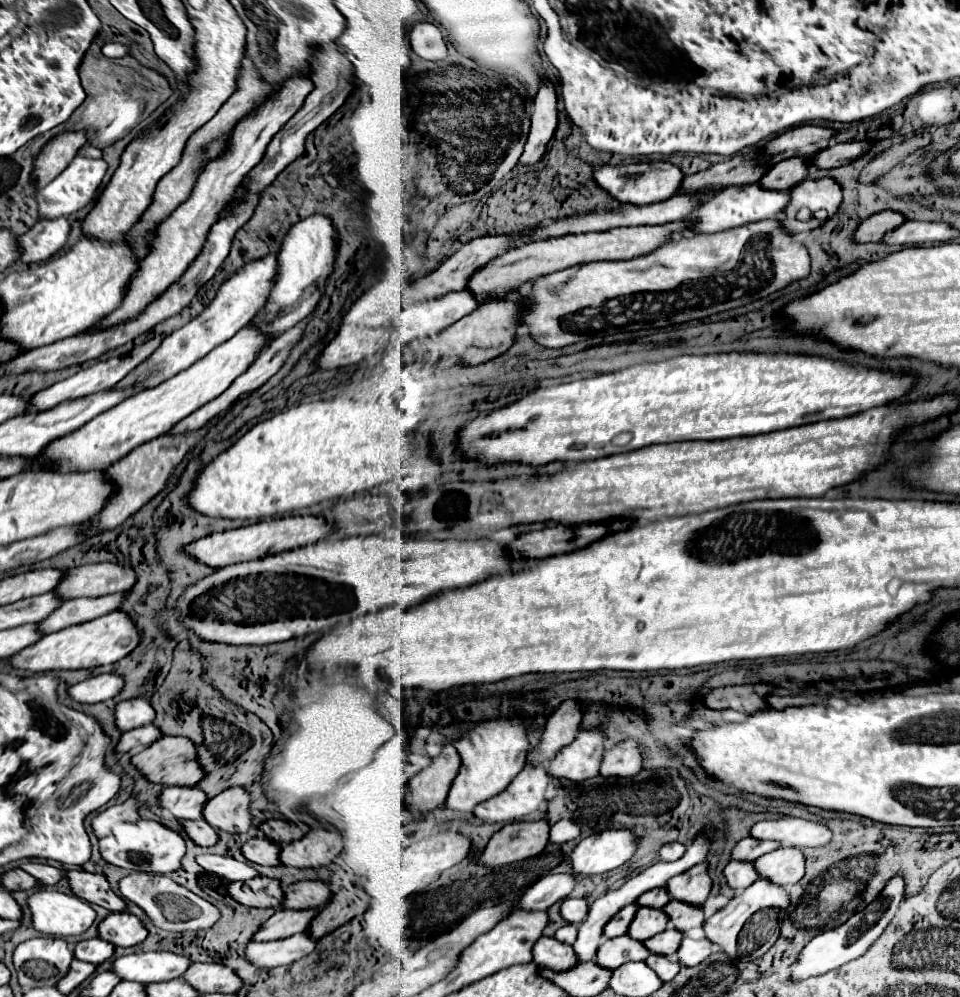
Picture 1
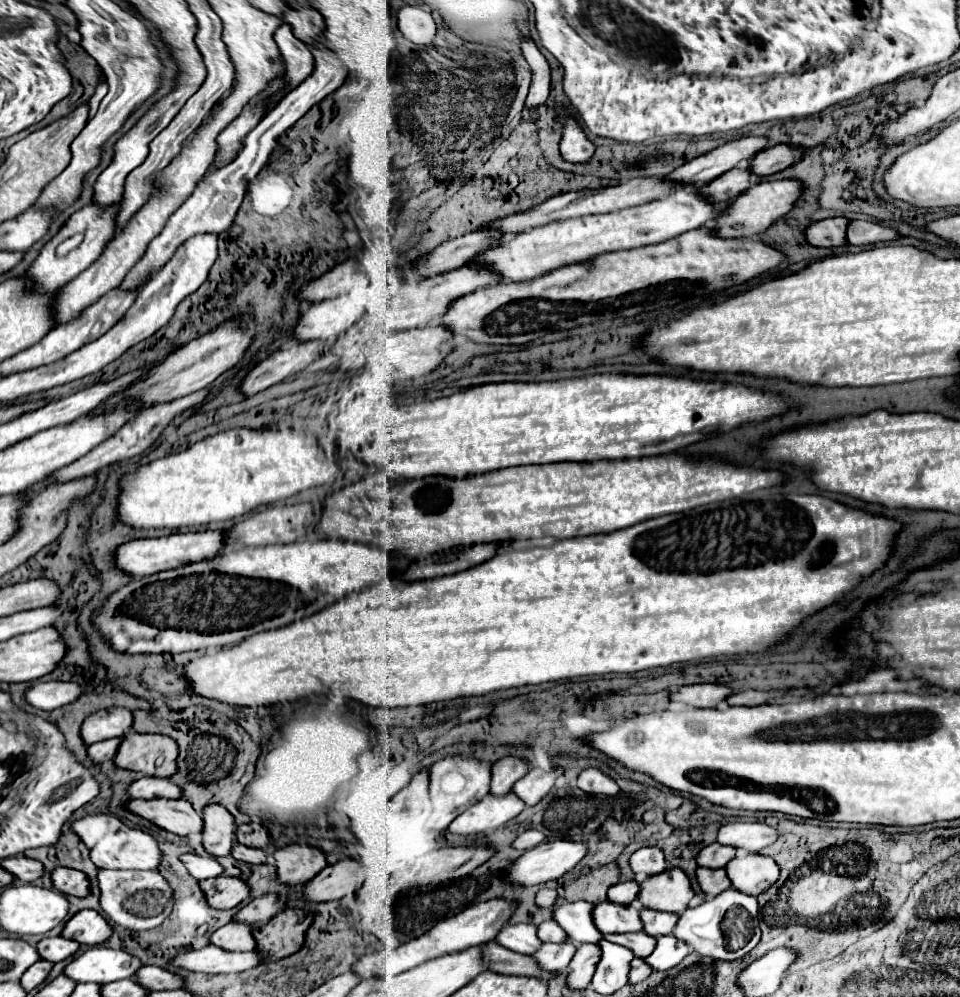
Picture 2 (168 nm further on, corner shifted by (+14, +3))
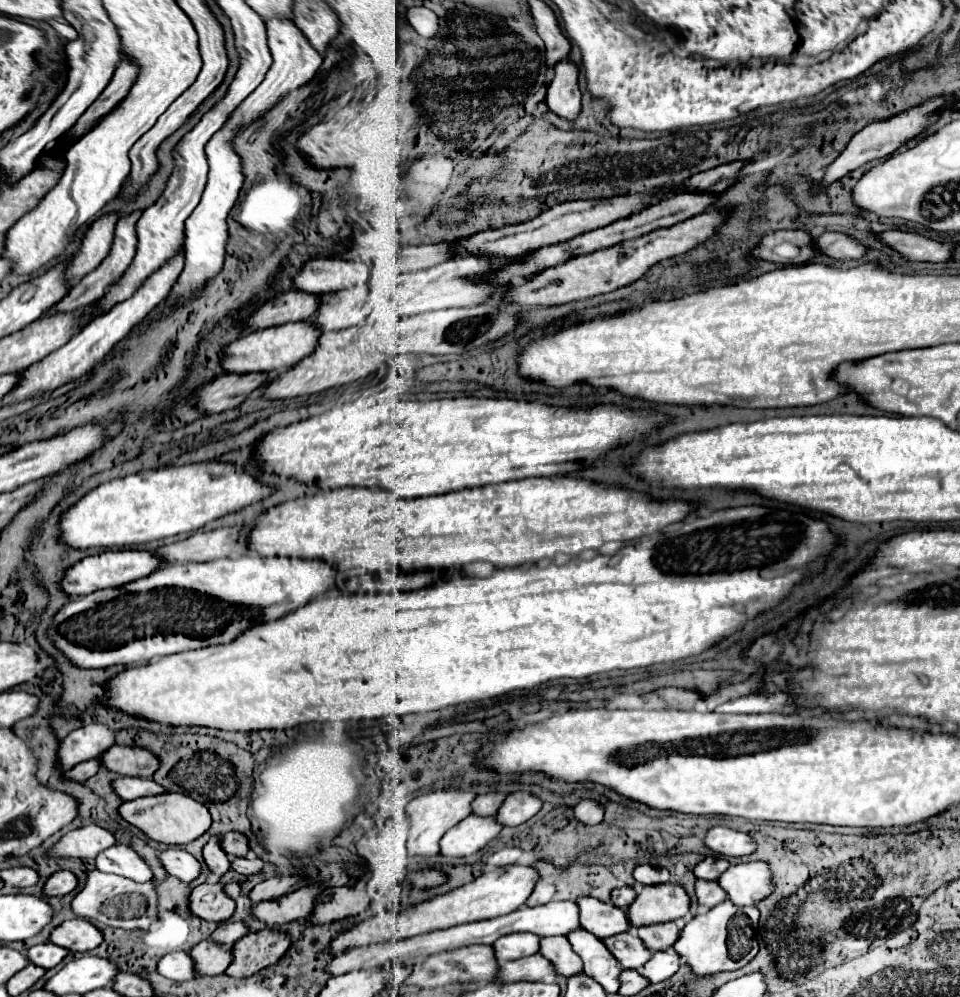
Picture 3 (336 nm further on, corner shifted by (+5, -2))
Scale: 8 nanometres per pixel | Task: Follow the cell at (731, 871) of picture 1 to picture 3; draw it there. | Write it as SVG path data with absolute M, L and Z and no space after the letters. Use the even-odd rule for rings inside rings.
M696 880L696 898L700 906L708 906L714 908L716 904L726 900L726 892L720 888L720 884L716 882L706 882L706 880Z

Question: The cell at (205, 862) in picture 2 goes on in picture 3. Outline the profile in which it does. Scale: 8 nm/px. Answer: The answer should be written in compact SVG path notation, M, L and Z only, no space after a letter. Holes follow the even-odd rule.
M180 848L162 850L158 854L158 860L160 860L162 868L166 870L166 874L170 874L182 882L192 882L202 870L202 864L194 856L190 856L188 852L184 852Z

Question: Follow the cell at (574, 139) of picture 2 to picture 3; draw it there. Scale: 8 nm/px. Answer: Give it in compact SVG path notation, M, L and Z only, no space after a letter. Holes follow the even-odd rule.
M570 60L554 64L554 78L548 86L548 106L562 118L574 120L580 114L580 88L578 66Z

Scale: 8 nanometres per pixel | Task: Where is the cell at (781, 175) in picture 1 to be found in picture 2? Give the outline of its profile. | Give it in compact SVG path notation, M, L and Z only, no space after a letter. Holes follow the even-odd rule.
M739 165L727 173L723 173L721 177L713 179L711 183L703 185L699 189L699 193L703 193L713 203L729 203L729 199L737 199L739 191L745 191L755 183L757 181L753 179L751 169L747 165Z

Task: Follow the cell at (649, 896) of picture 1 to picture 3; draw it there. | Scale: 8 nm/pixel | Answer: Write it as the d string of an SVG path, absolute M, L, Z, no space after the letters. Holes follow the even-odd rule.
M622 886L622 888L616 888L616 890L612 892L612 902L614 902L614 906L618 906L618 908L622 908L622 910L626 910L626 908L634 902L634 898L636 898L636 892L634 892L632 886Z

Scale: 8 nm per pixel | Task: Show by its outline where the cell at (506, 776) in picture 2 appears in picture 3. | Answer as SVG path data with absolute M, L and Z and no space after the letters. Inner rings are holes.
M484 794L484 796L476 796L474 804L472 804L472 814L476 816L494 816L500 808L500 804L504 802L506 794Z

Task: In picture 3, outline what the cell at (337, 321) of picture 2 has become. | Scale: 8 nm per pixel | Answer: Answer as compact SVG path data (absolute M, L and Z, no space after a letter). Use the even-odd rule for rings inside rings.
M294 322L294 324L282 324L274 328L256 330L230 342L222 350L220 366L228 374L248 374L248 372L278 374L294 366L298 360L302 360L302 356L308 356L314 350L314 344L318 344L318 336L320 332L310 322Z

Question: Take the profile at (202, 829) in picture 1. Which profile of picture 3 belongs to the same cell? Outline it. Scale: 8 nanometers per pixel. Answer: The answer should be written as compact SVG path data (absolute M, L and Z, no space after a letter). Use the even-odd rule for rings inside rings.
M158 794L158 796L144 796L140 800L132 800L132 802L122 802L118 806L118 814L122 820L126 820L128 824L136 826L138 830L142 830L150 840L174 846L174 844L188 844L192 840L196 840L198 836L202 836L210 824L210 812L204 804L192 800L190 796L184 794Z

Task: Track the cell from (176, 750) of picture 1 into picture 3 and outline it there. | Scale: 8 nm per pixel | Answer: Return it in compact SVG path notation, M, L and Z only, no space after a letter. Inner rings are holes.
M114 744L100 756L100 764L104 764L106 770L116 772L120 776L150 778L158 768L158 758L150 756L150 752L142 748L128 748Z

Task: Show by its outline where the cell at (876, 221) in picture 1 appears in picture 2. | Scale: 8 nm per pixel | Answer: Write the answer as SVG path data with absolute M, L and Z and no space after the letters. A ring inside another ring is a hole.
M831 217L807 227L807 241L813 247L839 247L845 245L845 223L847 217Z

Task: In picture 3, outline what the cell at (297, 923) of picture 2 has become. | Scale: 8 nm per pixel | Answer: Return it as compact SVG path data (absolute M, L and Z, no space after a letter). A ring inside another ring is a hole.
M260 930L254 934L242 936L242 940L232 944L232 962L226 968L226 974L232 978L248 978L262 968L268 968L284 956L290 946L290 938L282 932Z

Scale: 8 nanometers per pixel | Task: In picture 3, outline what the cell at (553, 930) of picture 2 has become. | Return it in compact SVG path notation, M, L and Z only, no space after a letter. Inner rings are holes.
M548 936L540 940L540 954L550 960L558 976L576 976L582 974L582 960L570 950L570 944L562 936Z

